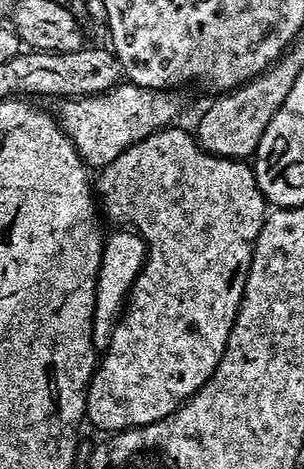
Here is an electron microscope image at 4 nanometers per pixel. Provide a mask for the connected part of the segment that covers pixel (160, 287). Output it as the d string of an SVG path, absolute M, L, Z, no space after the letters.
M168 128L158 130L145 140L125 148L117 160L113 160L108 166L98 171L93 182L93 189L97 195L98 205L112 218L127 228L134 228L138 231L147 245L147 258L143 270L132 284L129 293L129 306L131 310L124 309L121 314L121 324L115 327L112 333L112 340L109 341L107 350L102 351L98 359L95 372L91 376L91 382L87 386L87 413L85 415L88 423L92 422L103 432L122 432L133 430L137 426L153 424L165 416L169 416L176 408L187 402L197 391L211 378L211 373L218 368L221 356L225 352L225 344L229 340L229 332L235 323L235 317L239 311L239 305L243 299L243 289L247 283L247 273L251 267L251 257L255 251L255 241L263 227L263 219L269 213L268 203L263 194L259 191L259 185L255 179L254 169L246 161L237 158L221 158L199 145L196 135L183 130Z

